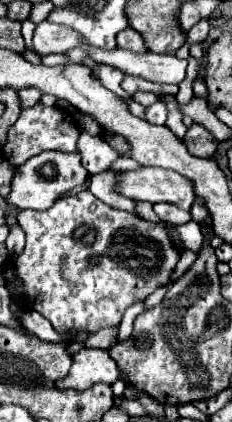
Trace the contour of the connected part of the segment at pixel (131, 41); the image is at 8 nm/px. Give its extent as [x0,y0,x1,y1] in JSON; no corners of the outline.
[117,28,149,54]

